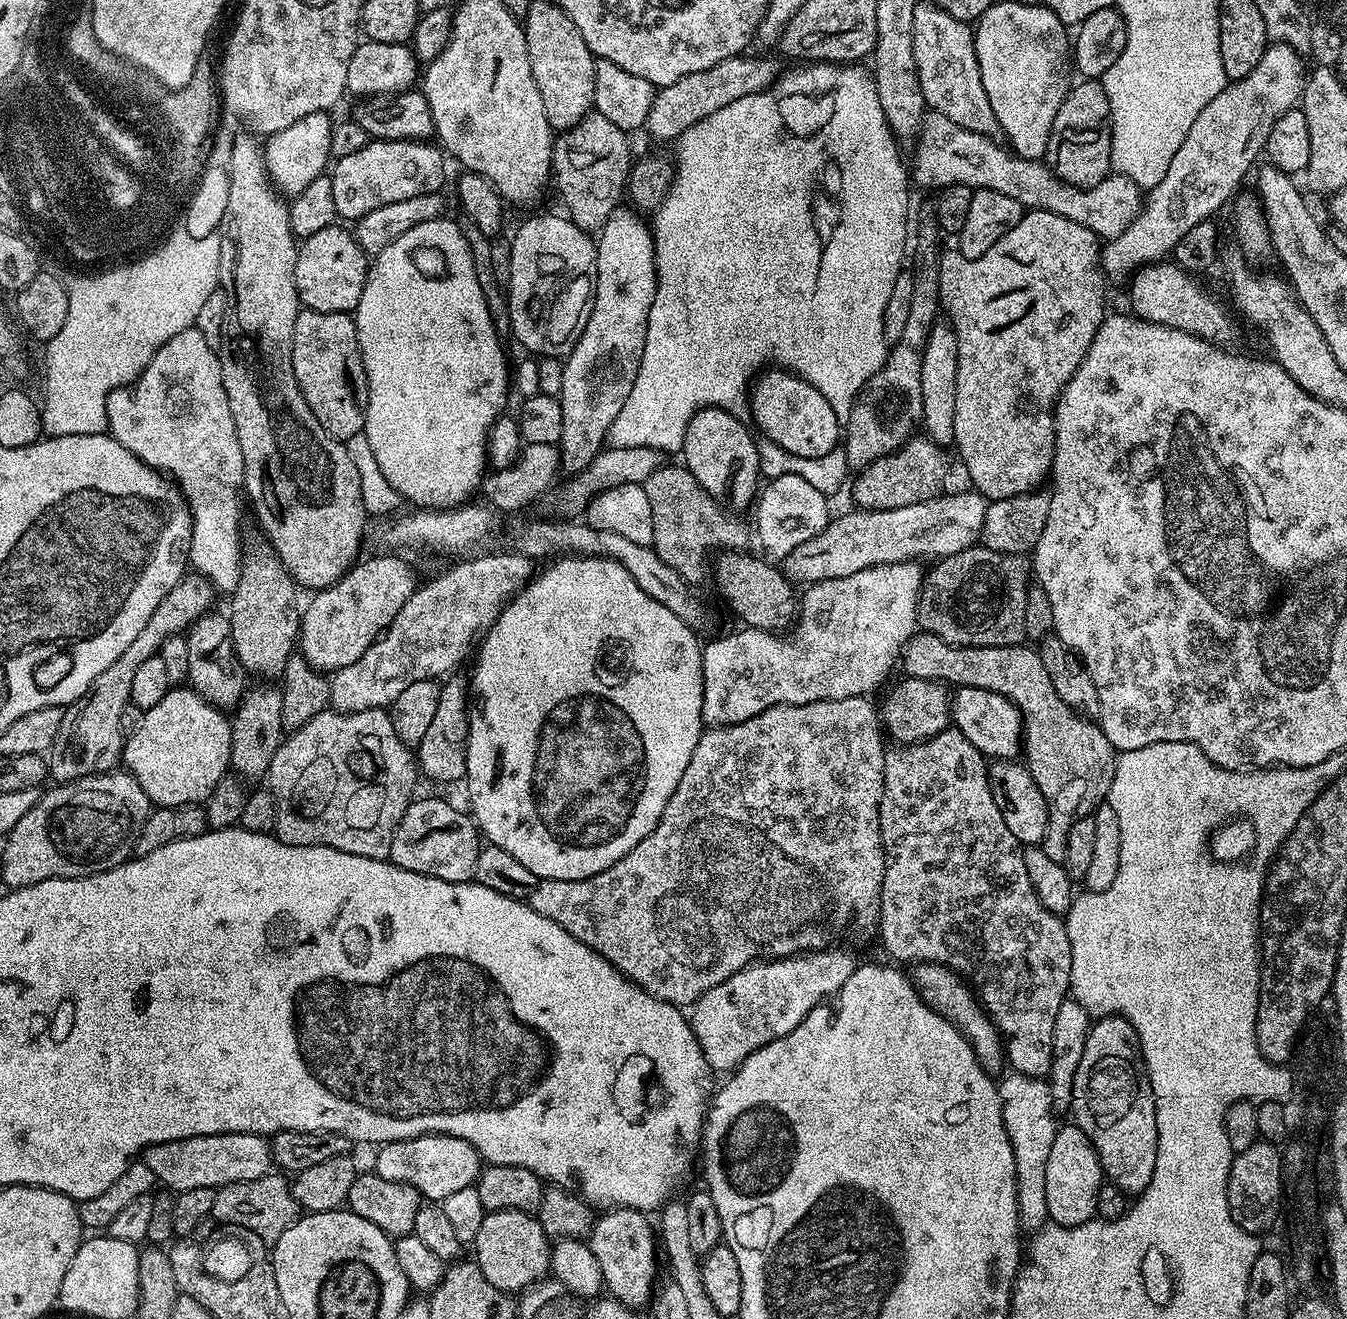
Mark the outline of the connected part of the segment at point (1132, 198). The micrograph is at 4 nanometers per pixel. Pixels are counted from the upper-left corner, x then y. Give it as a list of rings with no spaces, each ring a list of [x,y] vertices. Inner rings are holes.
[[[933,111],[923,117],[916,142],[912,164],[910,160],[910,176],[922,187],[939,190],[951,184],[961,184],[973,190],[998,190],[998,194],[1014,198],[1014,202],[1018,202],[1026,210],[1041,208],[1047,212],[1062,214],[1062,218],[1070,218],[1070,222],[1086,226],[1104,242],[1122,234],[1122,230],[1126,230],[1130,222],[1134,222],[1142,207],[1142,190],[1130,178],[1110,174],[1102,182],[1098,182],[1098,186],[1079,188],[1054,175],[1047,163],[1017,156],[1003,143],[995,144],[997,141],[993,137],[966,130],[950,122],[950,118],[946,118],[941,112]]]

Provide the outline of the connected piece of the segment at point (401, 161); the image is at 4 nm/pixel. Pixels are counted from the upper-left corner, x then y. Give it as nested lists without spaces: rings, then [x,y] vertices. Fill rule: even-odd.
[[[369,139],[362,150],[354,150],[354,154],[346,154],[346,158],[331,165],[337,217],[355,222],[370,214],[370,210],[390,206],[390,202],[402,202],[427,192],[439,193],[444,180],[444,160],[445,153],[432,142]]]

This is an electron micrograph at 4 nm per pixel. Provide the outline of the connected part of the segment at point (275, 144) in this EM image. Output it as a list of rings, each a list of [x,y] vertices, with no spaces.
[[[329,113],[306,114],[306,118],[300,118],[294,126],[286,126],[286,130],[278,130],[267,137],[263,145],[266,170],[269,180],[281,193],[289,197],[297,196],[306,190],[306,186],[310,186],[310,182],[314,182],[314,178],[325,175],[332,156],[330,138],[333,123]]]

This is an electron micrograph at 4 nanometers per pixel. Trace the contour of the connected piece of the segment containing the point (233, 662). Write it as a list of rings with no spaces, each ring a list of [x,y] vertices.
[[[216,610],[199,616],[186,633],[189,648],[189,674],[187,683],[206,702],[218,709],[232,710],[240,703],[246,691],[246,673],[234,648],[231,622],[227,615],[219,616]]]

